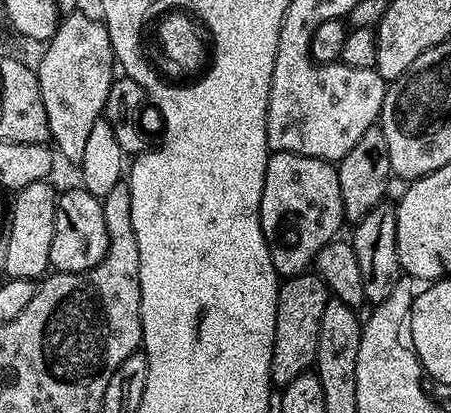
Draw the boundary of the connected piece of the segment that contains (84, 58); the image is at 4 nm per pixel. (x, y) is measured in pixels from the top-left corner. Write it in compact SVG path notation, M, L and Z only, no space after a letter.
M61 23L55 36L47 41L45 48L48 49L40 65L34 68L42 90L42 102L46 106L51 143L59 155L61 152L72 162L82 158L86 134L90 134L90 126L101 119L104 103L114 83L112 71L115 73L118 68L108 29L96 24Z

